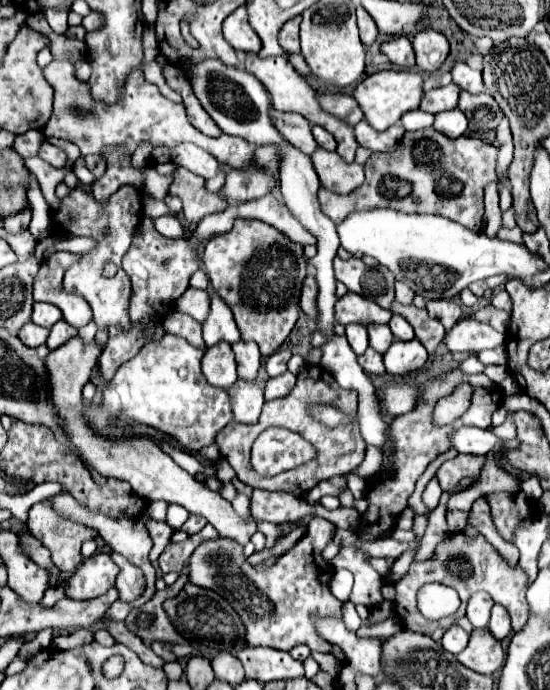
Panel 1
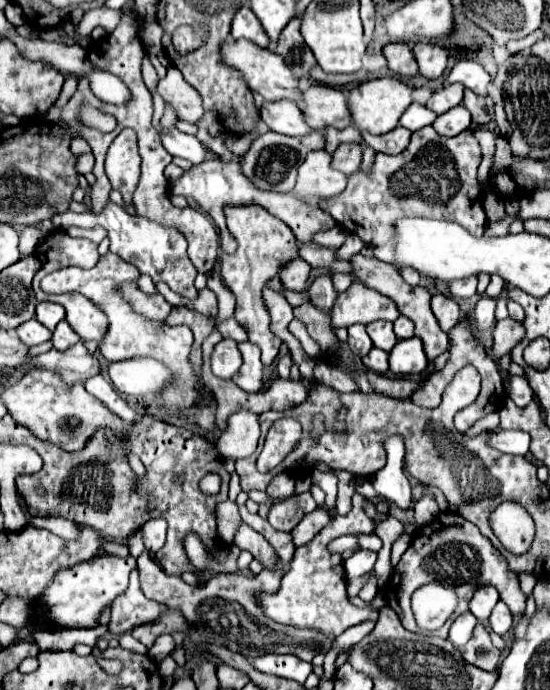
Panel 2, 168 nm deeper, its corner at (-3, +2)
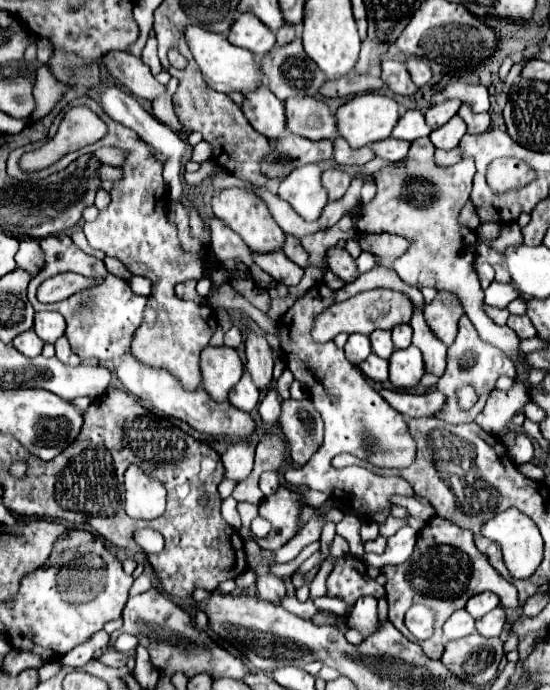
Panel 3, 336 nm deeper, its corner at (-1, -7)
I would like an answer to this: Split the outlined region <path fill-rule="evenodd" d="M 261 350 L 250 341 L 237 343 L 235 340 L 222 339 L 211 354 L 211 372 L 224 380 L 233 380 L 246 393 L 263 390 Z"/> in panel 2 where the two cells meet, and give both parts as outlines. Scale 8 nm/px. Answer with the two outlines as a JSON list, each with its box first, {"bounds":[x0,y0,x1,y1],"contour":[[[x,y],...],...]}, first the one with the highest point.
[{"bounds":[211,339,243,380],"contour":[[[222,339],[216,344],[211,354],[211,372],[214,376],[224,380],[231,380],[243,364],[237,342]]]},{"bounds":[231,341,265,393],"contour":[[[250,341],[237,343],[243,364],[231,378],[239,388],[246,393],[258,393],[263,390],[265,384],[262,384],[262,370],[265,371],[261,362],[261,350],[257,344],[251,344]]]}]

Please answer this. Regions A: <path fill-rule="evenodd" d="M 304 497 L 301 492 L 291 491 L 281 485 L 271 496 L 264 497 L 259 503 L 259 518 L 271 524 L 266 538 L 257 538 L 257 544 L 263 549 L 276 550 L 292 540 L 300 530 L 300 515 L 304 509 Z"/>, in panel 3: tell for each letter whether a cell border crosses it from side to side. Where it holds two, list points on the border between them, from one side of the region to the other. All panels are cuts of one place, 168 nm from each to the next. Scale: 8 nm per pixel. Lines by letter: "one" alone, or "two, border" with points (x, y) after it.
A: one

